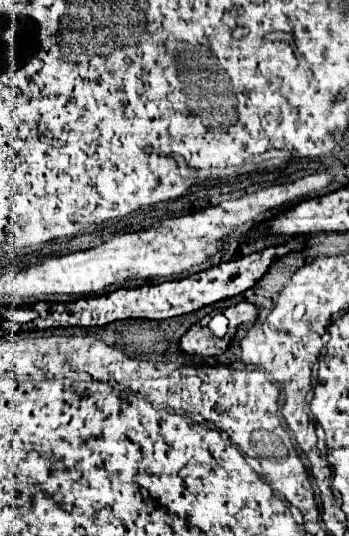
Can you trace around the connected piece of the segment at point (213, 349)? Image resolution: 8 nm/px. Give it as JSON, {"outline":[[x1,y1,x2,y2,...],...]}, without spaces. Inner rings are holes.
{"outline":[[193,325,181,339,181,349,189,355,221,355,231,345,231,337,215,337,207,325]]}

